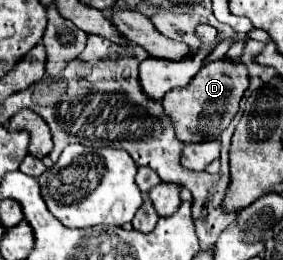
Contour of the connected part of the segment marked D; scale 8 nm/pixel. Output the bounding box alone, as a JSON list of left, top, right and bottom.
[161,60,249,144]

